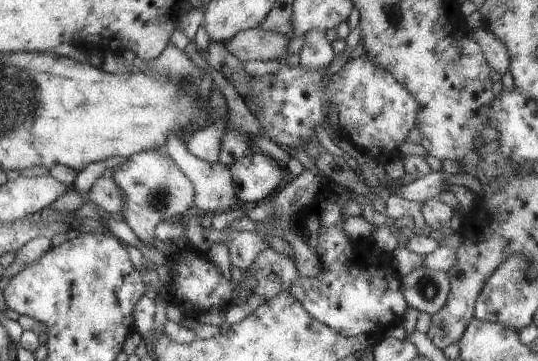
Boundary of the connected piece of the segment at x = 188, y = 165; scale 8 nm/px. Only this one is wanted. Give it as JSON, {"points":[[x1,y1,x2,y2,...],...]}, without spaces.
{"points":[[173,134,165,139,164,146,167,154,173,161,178,171,191,183,193,189,193,204,206,215,215,215,229,211,239,205,232,187,232,176,226,165,220,162,205,162,186,151,183,137]]}

